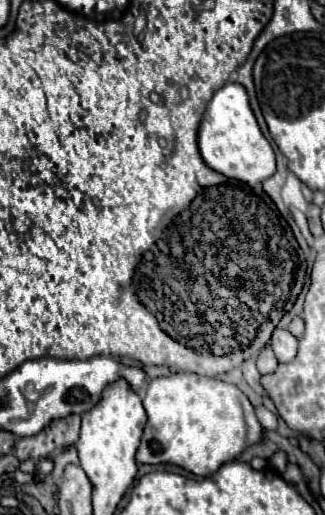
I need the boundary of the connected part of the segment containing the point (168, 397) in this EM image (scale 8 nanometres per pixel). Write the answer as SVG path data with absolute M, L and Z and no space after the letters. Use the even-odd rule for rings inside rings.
M178 372L148 382L142 394L148 414L142 442L136 452L138 464L174 464L196 476L210 476L222 464L236 460L248 446L264 440L254 406L234 384L198 374Z

